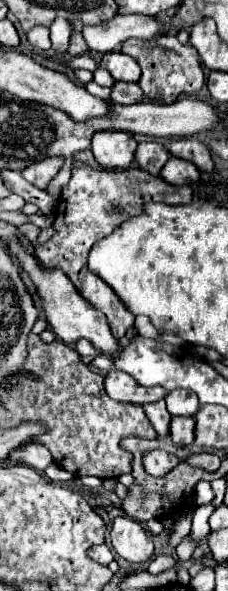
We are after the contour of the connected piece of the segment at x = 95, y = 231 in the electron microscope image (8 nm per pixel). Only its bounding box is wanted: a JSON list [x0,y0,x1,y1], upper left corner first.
[35,162,193,338]

